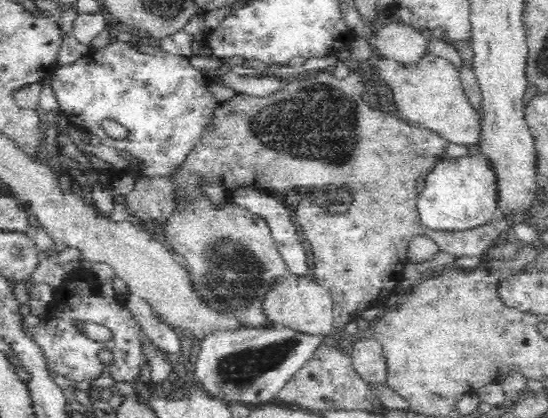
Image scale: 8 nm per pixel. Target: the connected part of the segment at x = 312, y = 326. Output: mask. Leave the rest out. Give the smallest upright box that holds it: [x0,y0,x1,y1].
[264,273,334,337]

